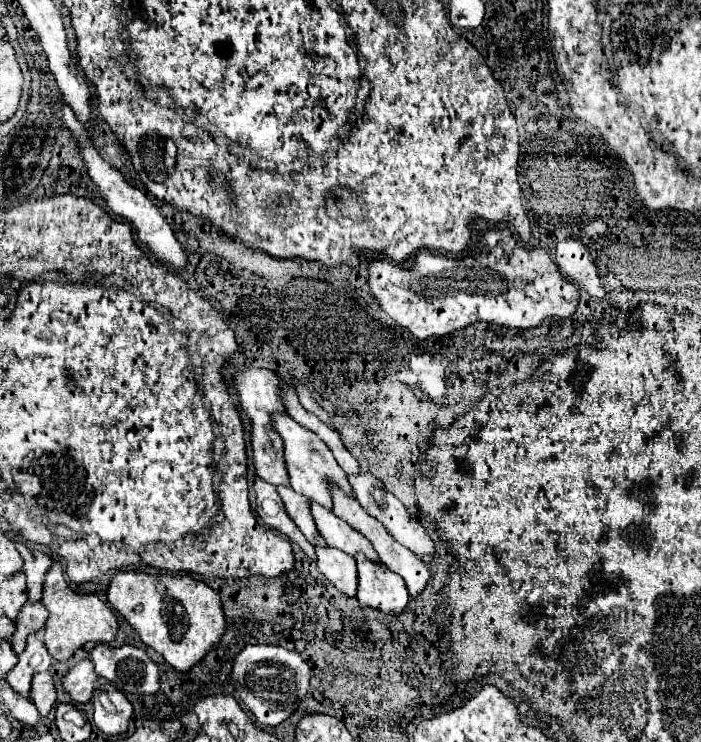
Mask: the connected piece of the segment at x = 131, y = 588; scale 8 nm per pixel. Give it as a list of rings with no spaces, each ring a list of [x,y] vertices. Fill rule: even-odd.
[[[117,570],[107,586],[107,600],[135,628],[143,644],[157,650],[179,672],[189,672],[225,632],[219,594],[191,576]]]

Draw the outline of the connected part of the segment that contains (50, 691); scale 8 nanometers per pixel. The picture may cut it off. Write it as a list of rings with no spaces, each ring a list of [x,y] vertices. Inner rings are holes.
[[[39,672],[39,674],[33,676],[31,700],[35,702],[41,716],[47,716],[51,712],[51,708],[57,700],[57,694],[55,694],[55,686],[53,686],[49,672]]]

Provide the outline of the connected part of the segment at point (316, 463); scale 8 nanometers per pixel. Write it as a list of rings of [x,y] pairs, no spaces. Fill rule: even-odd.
[[[271,414],[273,420],[273,428],[279,432],[279,436],[283,438],[283,448],[285,448],[285,468],[289,474],[289,484],[293,490],[297,490],[299,494],[319,502],[321,506],[331,510],[331,498],[329,498],[329,490],[327,484],[333,482],[337,486],[341,486],[347,494],[353,496],[353,490],[347,482],[345,472],[341,470],[341,466],[337,464],[337,460],[333,458],[331,450],[317,438],[317,434],[313,434],[311,430],[303,428],[301,424],[297,424],[291,416],[287,414]]]

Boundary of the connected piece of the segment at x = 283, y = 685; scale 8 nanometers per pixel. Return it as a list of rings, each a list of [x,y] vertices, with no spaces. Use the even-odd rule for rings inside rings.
[[[247,644],[239,654],[235,654],[231,676],[241,702],[253,712],[257,722],[263,726],[277,726],[295,712],[297,704],[307,694],[311,668],[295,650],[267,644]]]

